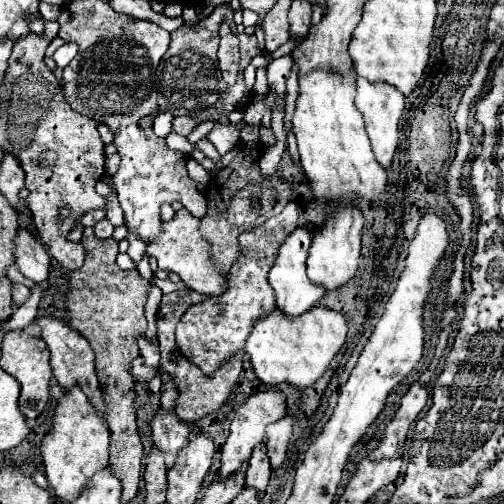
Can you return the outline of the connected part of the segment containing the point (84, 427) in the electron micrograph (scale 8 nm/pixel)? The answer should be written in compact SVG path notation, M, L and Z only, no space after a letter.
M74 387L70 393L62 395L58 401L54 429L42 441L42 461L48 485L52 489L52 497L60 503L70 503L88 487L92 475L108 467L108 443L110 431L104 421L98 419L96 411L88 403L86 395Z

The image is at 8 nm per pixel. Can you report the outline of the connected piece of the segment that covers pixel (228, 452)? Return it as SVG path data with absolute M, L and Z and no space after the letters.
M266 389L266 391L256 391L234 415L232 423L230 423L230 435L226 439L226 443L222 445L222 465L218 471L220 479L228 479L228 475L232 475L232 471L238 471L242 465L248 463L252 451L262 445L266 441L266 427L270 423L280 421L286 415L286 397L284 393L276 391L276 389Z

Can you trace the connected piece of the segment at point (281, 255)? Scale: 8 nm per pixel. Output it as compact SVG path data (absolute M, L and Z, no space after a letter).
M296 229L294 233L290 233L278 251L278 259L274 267L268 273L268 283L276 293L276 307L284 311L284 315L288 317L304 315L314 305L318 305L318 301L324 297L324 289L320 285L310 283L310 279L306 277L306 259L308 259L310 243L312 243L312 235L308 229Z

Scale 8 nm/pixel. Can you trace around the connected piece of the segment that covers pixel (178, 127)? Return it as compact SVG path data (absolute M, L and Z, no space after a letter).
M176 117L174 119L174 131L180 133L180 135L184 135L184 137L188 133L192 133L198 125L200 125L200 121L194 121L192 117Z

